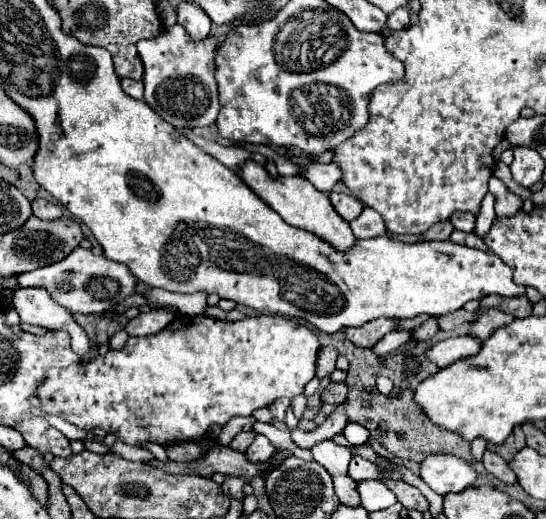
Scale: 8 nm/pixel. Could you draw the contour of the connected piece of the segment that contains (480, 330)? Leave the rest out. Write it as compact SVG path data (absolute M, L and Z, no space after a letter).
M488 309L484 311L478 321L474 323L472 327L472 335L476 335L478 339L488 339L496 329L504 327L504 325L510 325L510 321L514 321L514 315L508 315L508 313L502 313L498 309Z

